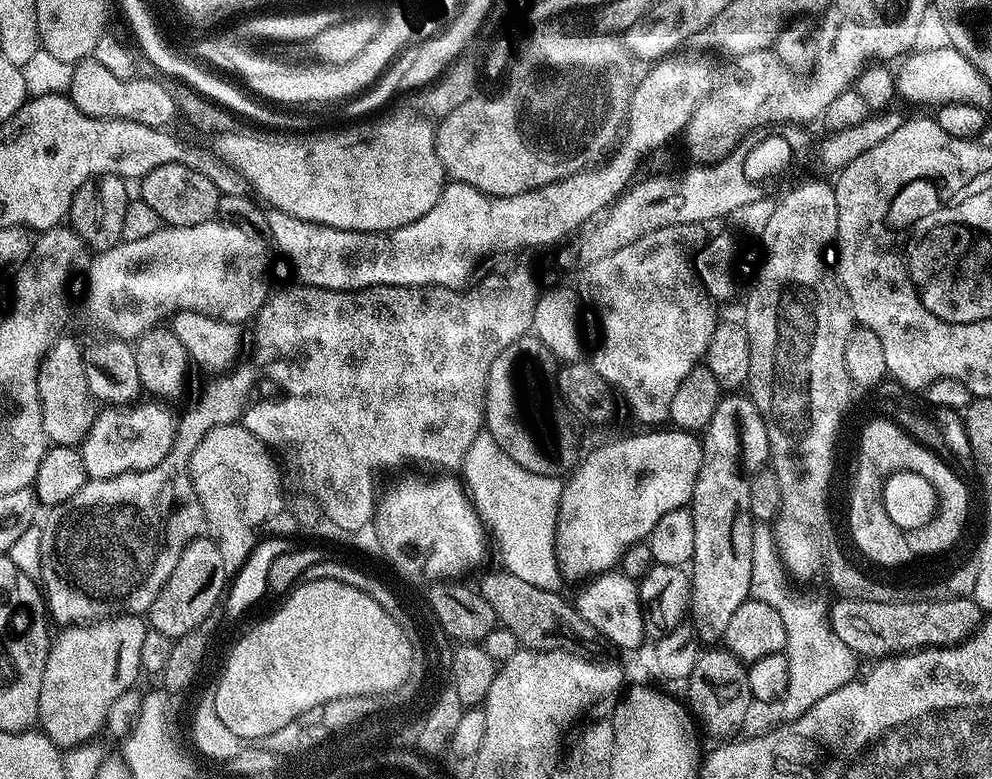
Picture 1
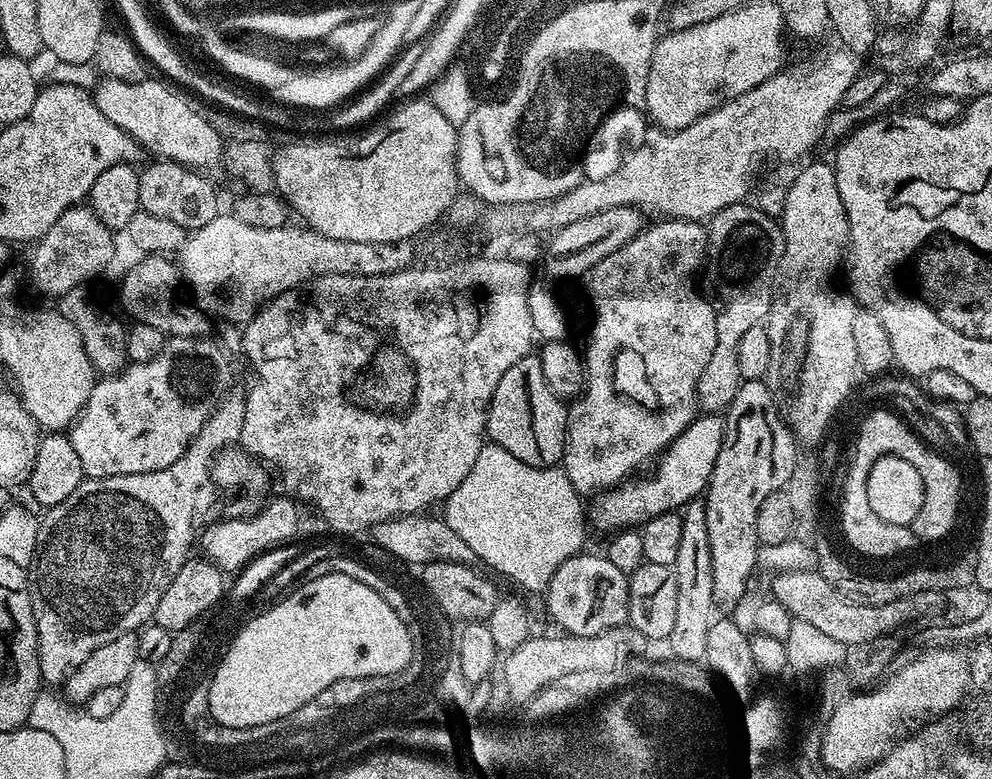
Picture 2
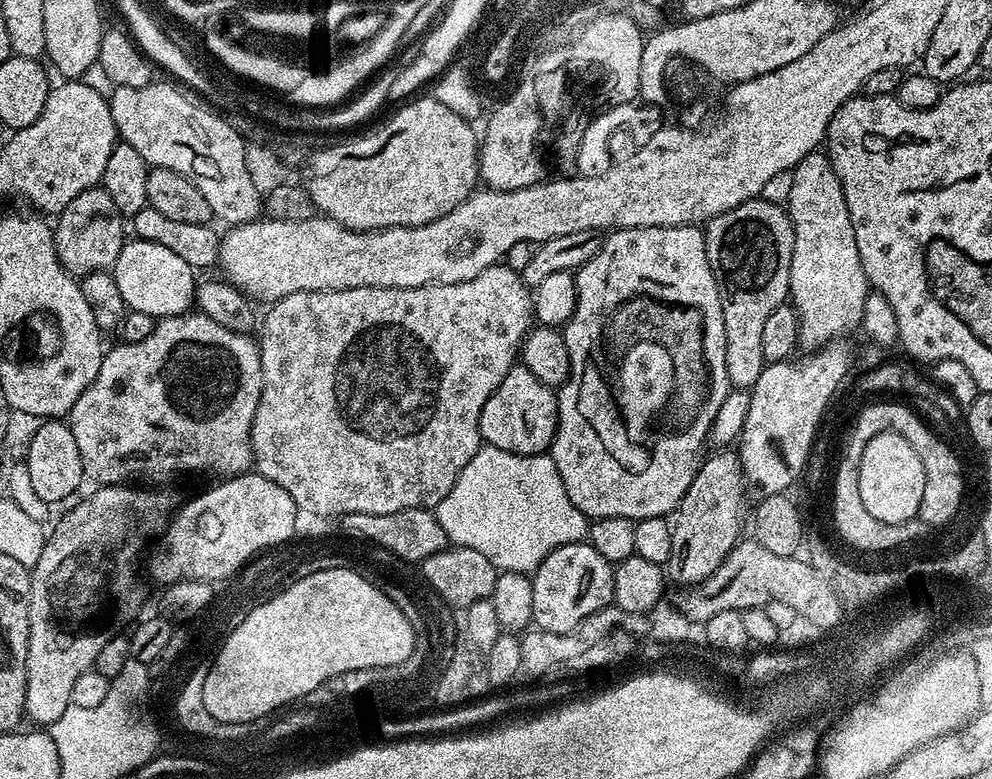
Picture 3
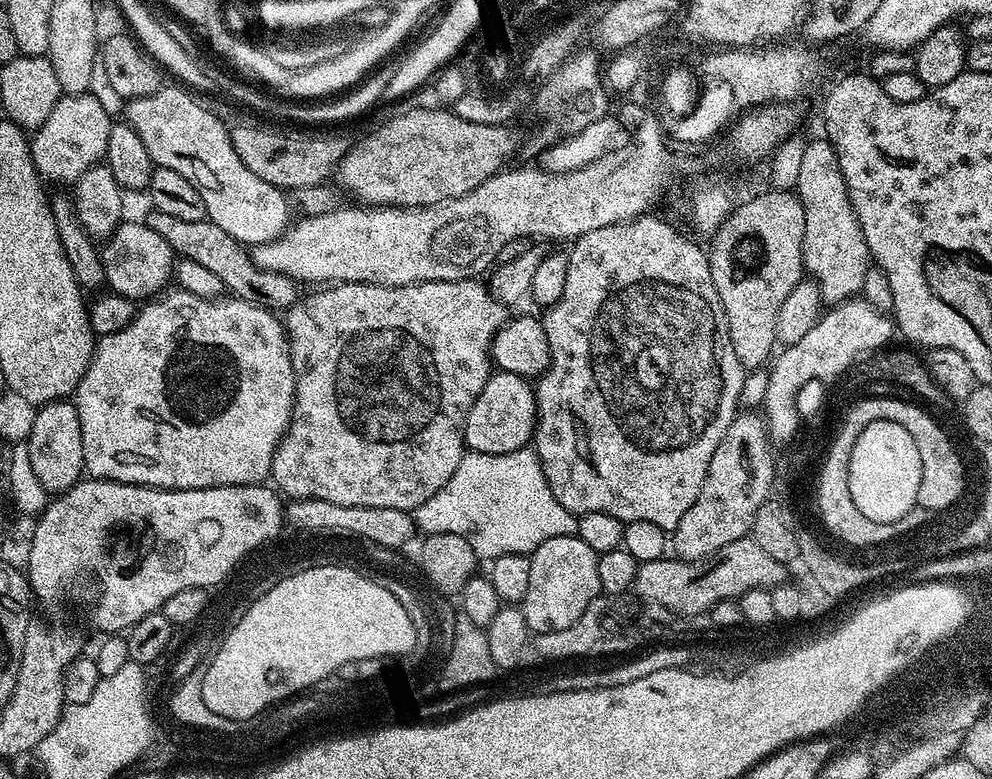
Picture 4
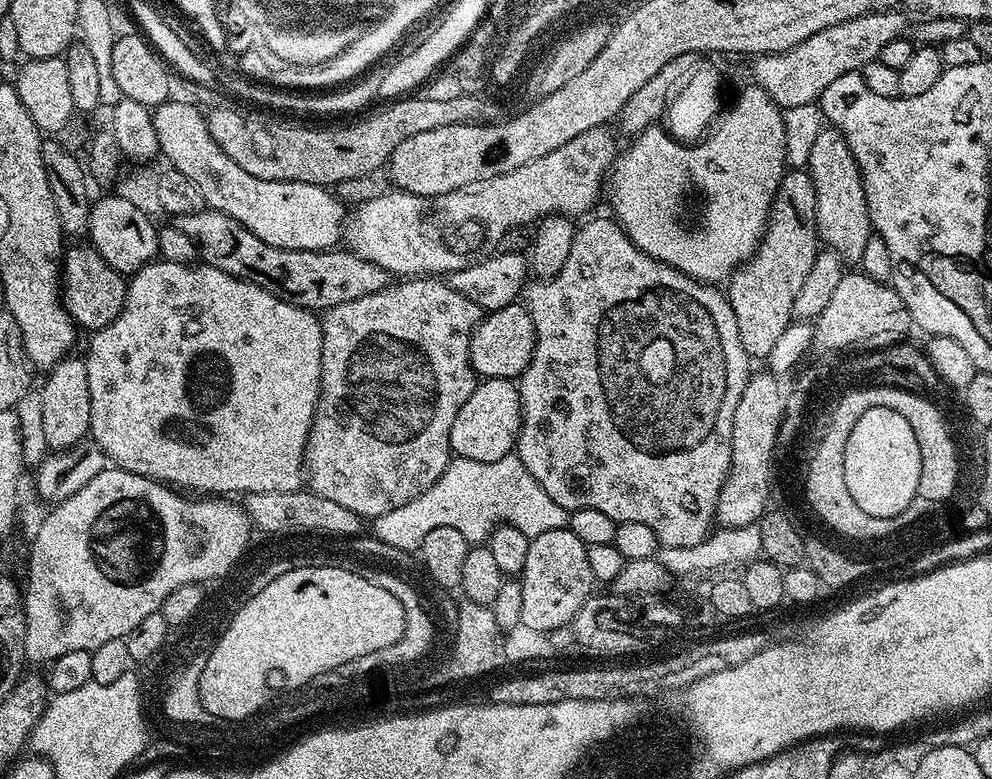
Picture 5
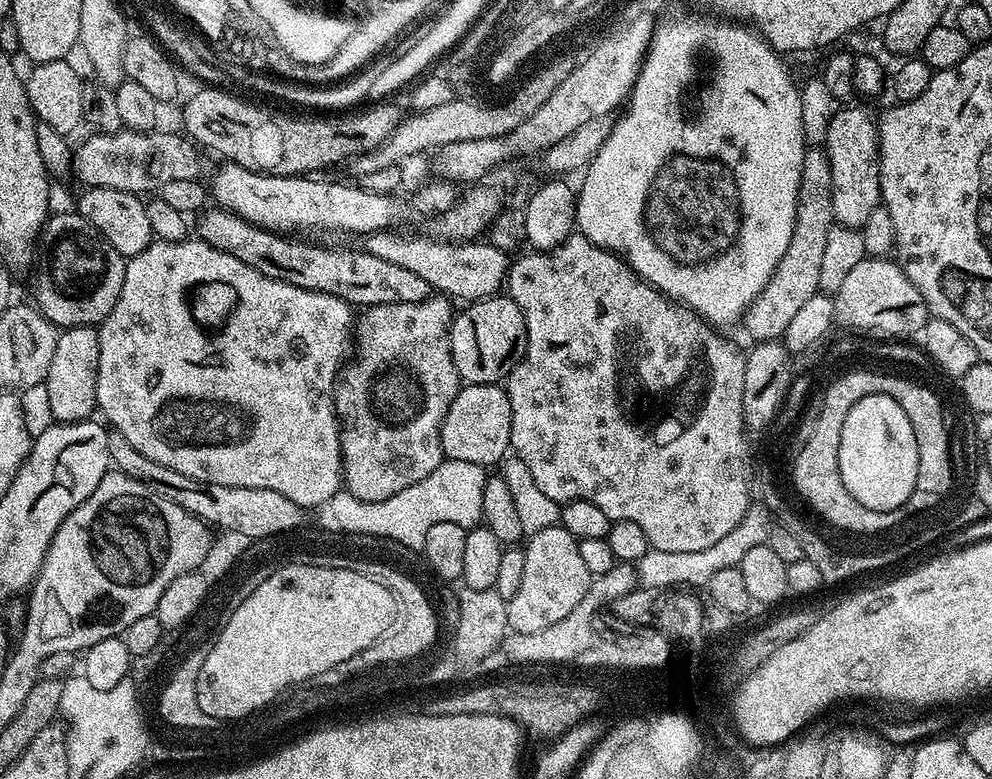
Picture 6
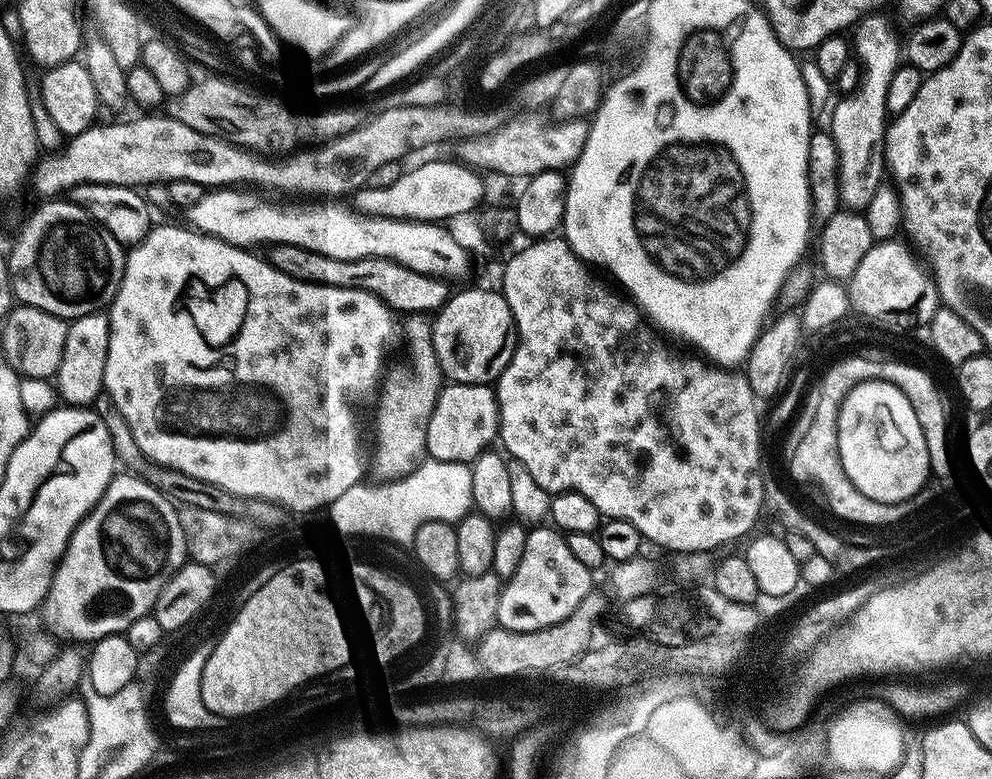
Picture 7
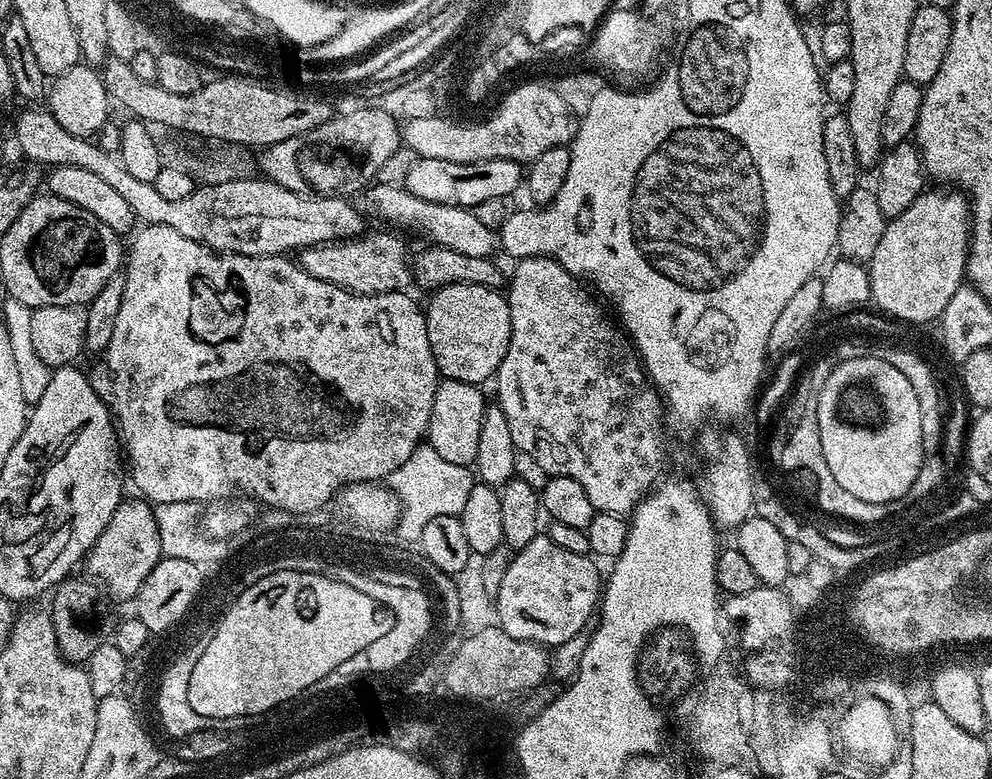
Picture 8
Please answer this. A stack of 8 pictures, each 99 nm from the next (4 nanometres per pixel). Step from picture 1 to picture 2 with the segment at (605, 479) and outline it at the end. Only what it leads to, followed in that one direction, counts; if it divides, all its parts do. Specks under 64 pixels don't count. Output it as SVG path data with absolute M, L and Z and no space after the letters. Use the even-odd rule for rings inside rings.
M697 415L686 430L682 430L682 434L678 434L678 438L674 438L674 442L664 449L653 476L644 476L641 480L629 479L599 497L601 500L596 504L597 522L604 528L620 530L625 526L639 525L649 516L683 509L689 502L695 501L708 485L723 437L723 415Z

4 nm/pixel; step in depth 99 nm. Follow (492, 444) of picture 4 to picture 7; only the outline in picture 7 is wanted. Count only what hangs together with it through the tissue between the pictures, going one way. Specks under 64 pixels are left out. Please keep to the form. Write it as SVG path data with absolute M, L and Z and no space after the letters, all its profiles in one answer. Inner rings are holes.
M447 383L441 387L427 426L427 453L431 459L458 462L462 466L473 463L497 439L499 433L499 408L495 389L484 384Z

